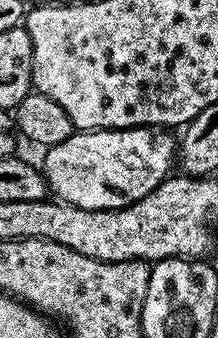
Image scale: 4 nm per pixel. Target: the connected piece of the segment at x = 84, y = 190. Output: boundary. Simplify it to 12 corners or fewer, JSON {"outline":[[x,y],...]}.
{"outline":[[150,128],[76,130],[42,153],[50,195],[127,208],[168,179]]}

